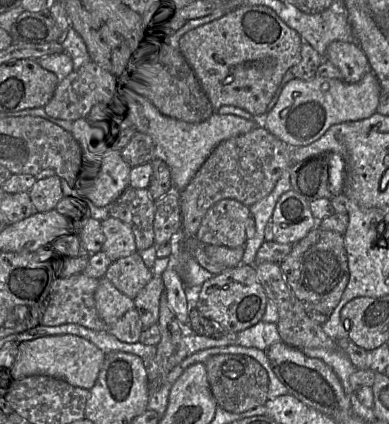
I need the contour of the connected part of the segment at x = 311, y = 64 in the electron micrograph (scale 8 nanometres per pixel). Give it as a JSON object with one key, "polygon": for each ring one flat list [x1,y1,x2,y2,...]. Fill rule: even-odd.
{"polygon":[[302,41,301,59,299,63,289,68,267,106,269,112,277,103,283,87,293,79,309,80,316,76,317,68,324,61,323,57,307,42]]}

